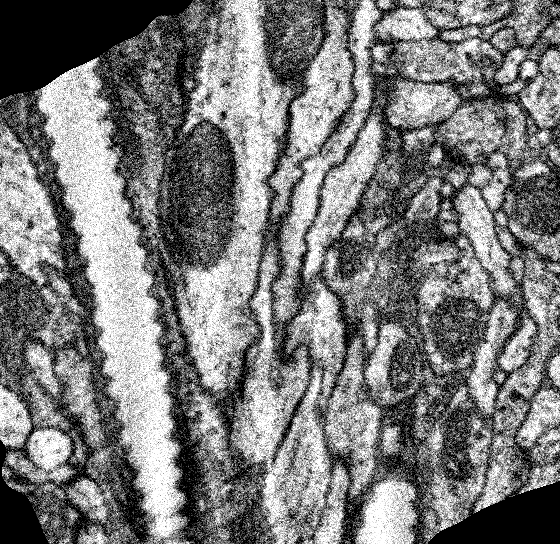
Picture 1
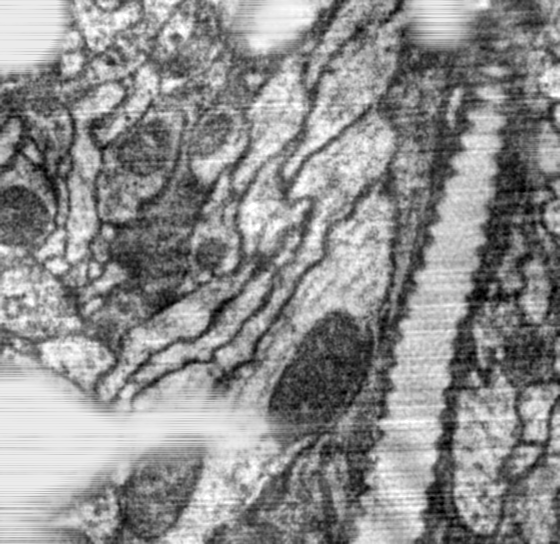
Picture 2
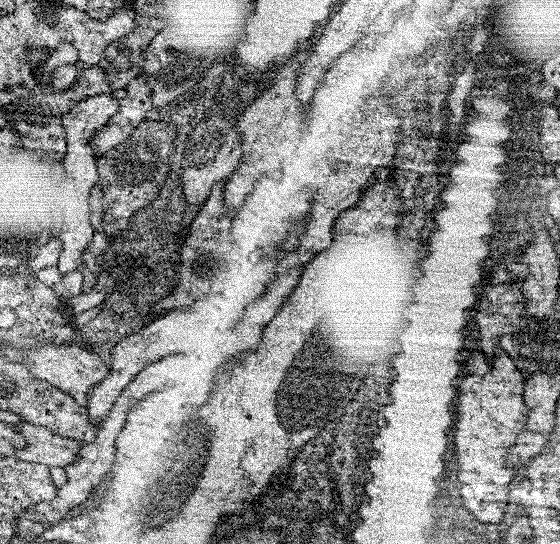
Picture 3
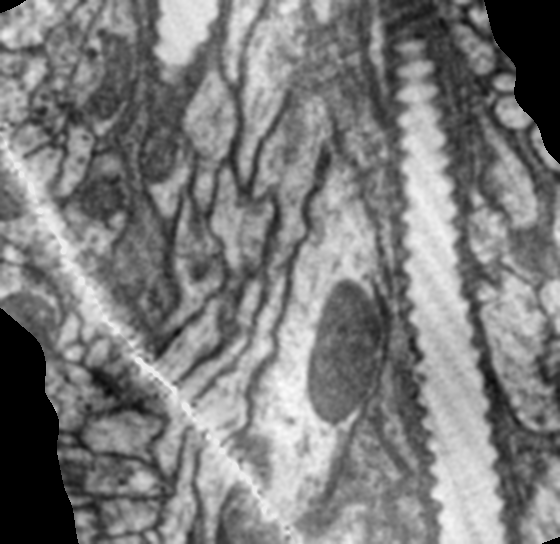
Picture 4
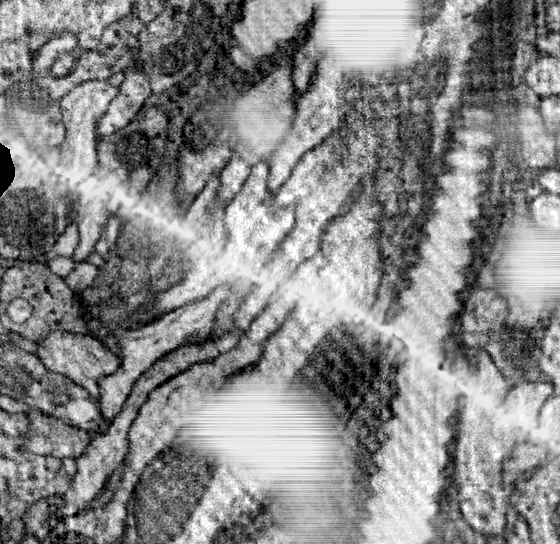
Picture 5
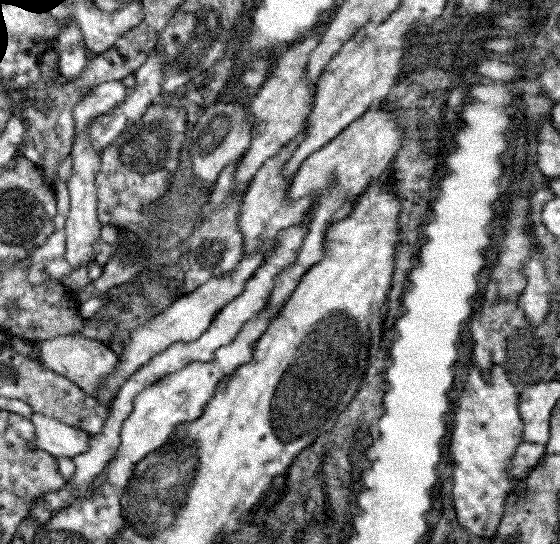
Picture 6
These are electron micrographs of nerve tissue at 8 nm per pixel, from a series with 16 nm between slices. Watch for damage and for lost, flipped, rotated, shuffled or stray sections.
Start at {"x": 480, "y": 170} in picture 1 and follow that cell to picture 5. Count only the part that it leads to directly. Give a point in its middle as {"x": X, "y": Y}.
{"x": 61, "y": 266}

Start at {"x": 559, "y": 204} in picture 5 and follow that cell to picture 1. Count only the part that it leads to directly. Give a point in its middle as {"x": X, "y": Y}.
{"x": 47, "y": 448}

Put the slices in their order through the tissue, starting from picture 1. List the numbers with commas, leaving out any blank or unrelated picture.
1, 6, 2, 3, 4, 5

